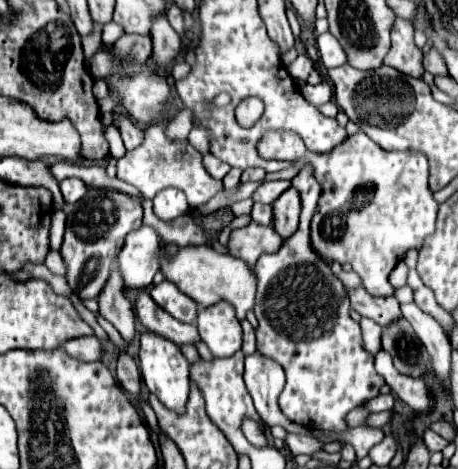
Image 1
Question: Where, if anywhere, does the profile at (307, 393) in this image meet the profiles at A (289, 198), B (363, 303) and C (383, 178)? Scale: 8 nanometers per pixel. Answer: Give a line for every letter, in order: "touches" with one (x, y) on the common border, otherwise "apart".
A: touches (299, 214)
B: touches (348, 298)
C: touches (315, 211)

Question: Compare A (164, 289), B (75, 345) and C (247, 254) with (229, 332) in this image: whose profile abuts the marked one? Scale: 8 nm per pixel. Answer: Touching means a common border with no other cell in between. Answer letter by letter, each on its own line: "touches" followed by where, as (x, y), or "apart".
A: touches (196, 314)
B: apart
C: apart

